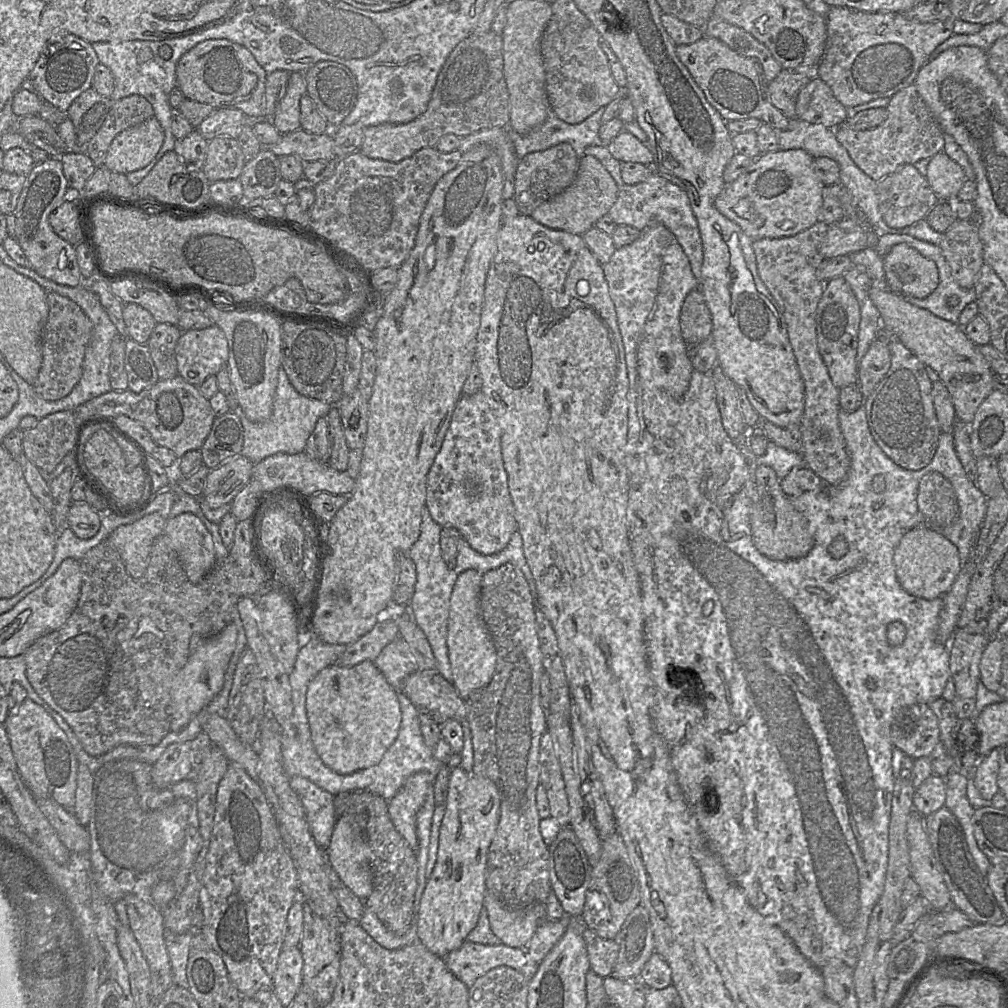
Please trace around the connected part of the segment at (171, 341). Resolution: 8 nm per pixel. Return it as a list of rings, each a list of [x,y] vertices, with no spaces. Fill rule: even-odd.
[[[157,323],[146,344],[161,380],[178,375],[175,347],[182,332],[177,325]]]

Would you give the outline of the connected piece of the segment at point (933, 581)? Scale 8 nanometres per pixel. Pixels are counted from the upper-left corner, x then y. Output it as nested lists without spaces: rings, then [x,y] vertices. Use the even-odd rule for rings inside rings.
[[[918,526],[901,538],[895,549],[893,562],[900,586],[908,594],[926,600],[942,597],[961,570],[957,547],[939,531],[928,526]]]

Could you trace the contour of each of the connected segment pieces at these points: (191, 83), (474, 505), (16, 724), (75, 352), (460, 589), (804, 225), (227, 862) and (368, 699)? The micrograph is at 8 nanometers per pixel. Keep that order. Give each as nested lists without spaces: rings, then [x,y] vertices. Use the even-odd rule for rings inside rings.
[[[224,38],[199,42],[184,53],[176,65],[177,87],[185,98],[211,105],[214,109],[239,109],[249,120],[266,119],[267,74],[247,48]]]
[[[481,391],[472,395],[461,396],[453,411],[451,422],[445,434],[441,448],[437,453],[427,476],[426,507],[428,508],[433,520],[441,527],[453,527],[457,529],[461,537],[463,537],[474,550],[483,555],[492,555],[502,551],[509,543],[512,534],[517,530],[515,510],[508,490],[508,475],[504,468],[502,458],[501,435],[502,431],[497,419],[493,414],[485,395]]]
[[[26,698],[19,706],[12,708],[4,722],[10,745],[23,782],[35,798],[49,798],[68,810],[75,804],[77,770],[79,761],[63,730],[52,716],[40,705]]]
[[[47,292],[48,320],[42,332],[43,362],[33,388],[46,401],[57,401],[67,396],[82,376],[87,345],[93,324],[81,307],[71,299]]]
[[[473,569],[462,572],[453,587],[450,599],[447,646],[453,674],[453,685],[466,701],[476,689],[487,686],[496,667],[496,649],[480,611],[482,574]]]
[[[802,149],[761,154],[736,180],[725,185],[714,205],[751,240],[794,236],[818,222],[825,185],[816,175],[813,161]]]
[[[233,763],[218,785],[208,847],[200,891],[204,916],[200,931],[223,959],[242,997],[265,995],[272,990],[287,915],[299,898],[299,882],[261,784]]]
[[[368,660],[352,667],[333,664],[322,669],[308,685],[306,713],[317,754],[328,768],[342,775],[377,764],[396,739],[402,718],[395,691],[375,663]]]

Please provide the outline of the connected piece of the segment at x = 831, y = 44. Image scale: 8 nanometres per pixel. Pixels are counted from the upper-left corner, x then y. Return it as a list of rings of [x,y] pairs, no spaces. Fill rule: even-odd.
[[[830,7],[825,18],[827,39],[816,75],[832,90],[835,98],[846,108],[868,103],[879,98],[891,98],[914,84],[919,70],[930,59],[933,51],[953,33],[952,16],[929,23],[908,20],[903,13],[865,12],[847,7]]]

